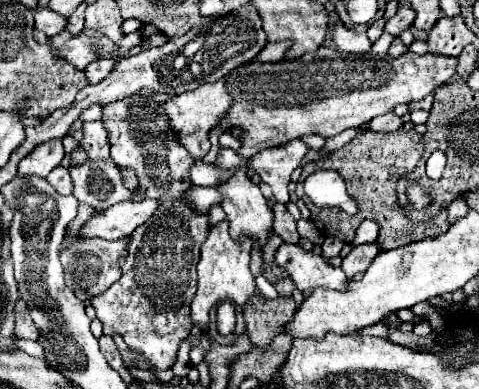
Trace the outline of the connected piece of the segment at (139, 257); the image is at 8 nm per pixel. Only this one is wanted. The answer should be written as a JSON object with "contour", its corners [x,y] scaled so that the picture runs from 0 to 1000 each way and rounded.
{"contour":[[[288,242],[213,272],[213,314],[225,339],[238,422],[246,432],[276,432],[292,463],[292,478],[309,494],[309,509],[326,509],[338,519],[338,540],[330,555],[322,555],[317,566],[309,566],[276,596],[267,663],[255,674],[255,715],[238,725],[217,756],[196,761],[192,787],[200,797],[200,817],[217,838],[217,859],[251,859],[267,895],[296,910],[322,951],[351,951],[367,931],[376,879],[392,869],[401,848],[397,776],[409,756],[409,679],[418,668],[418,632],[434,607],[438,576],[434,555],[405,550],[380,519],[384,494],[401,478],[392,452],[405,411],[392,396],[392,386],[376,375],[367,350],[355,344],[359,334],[351,334],[351,319],[334,293],[338,283],[330,278],[330,262],[309,262],[301,247]]]}

